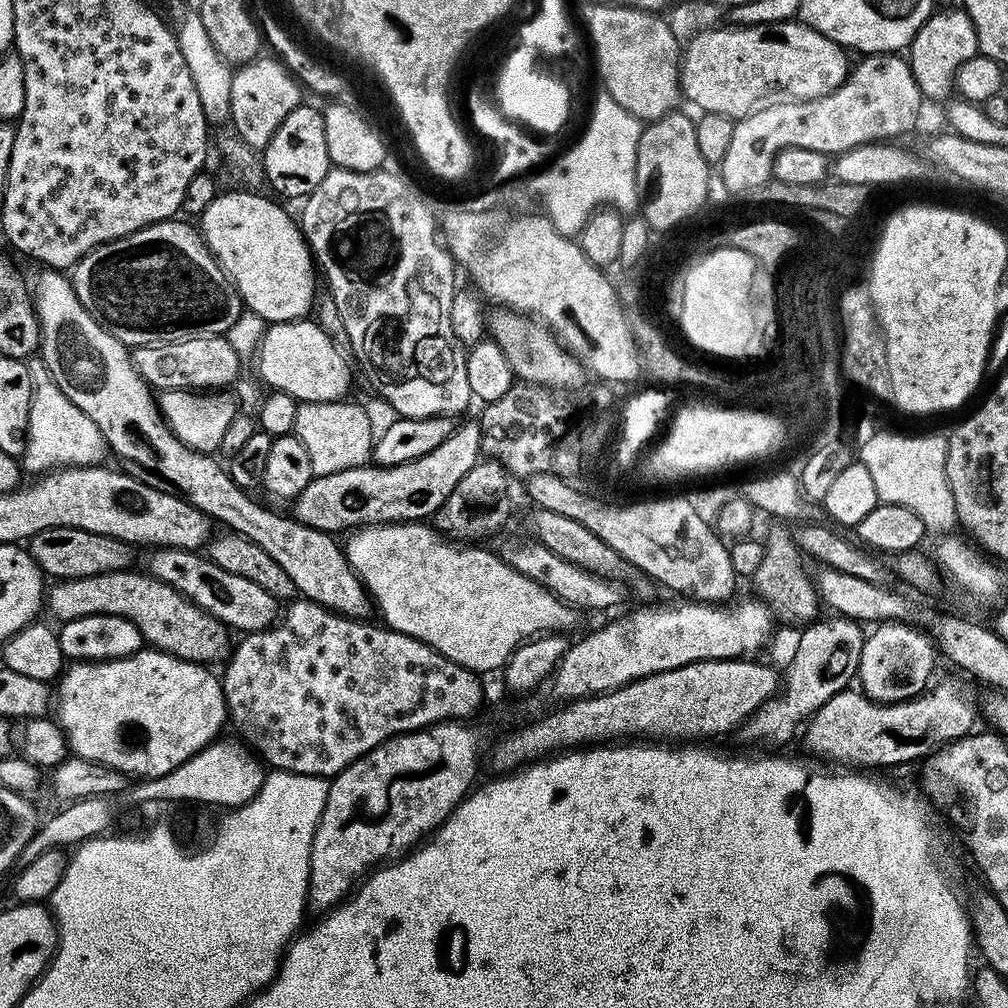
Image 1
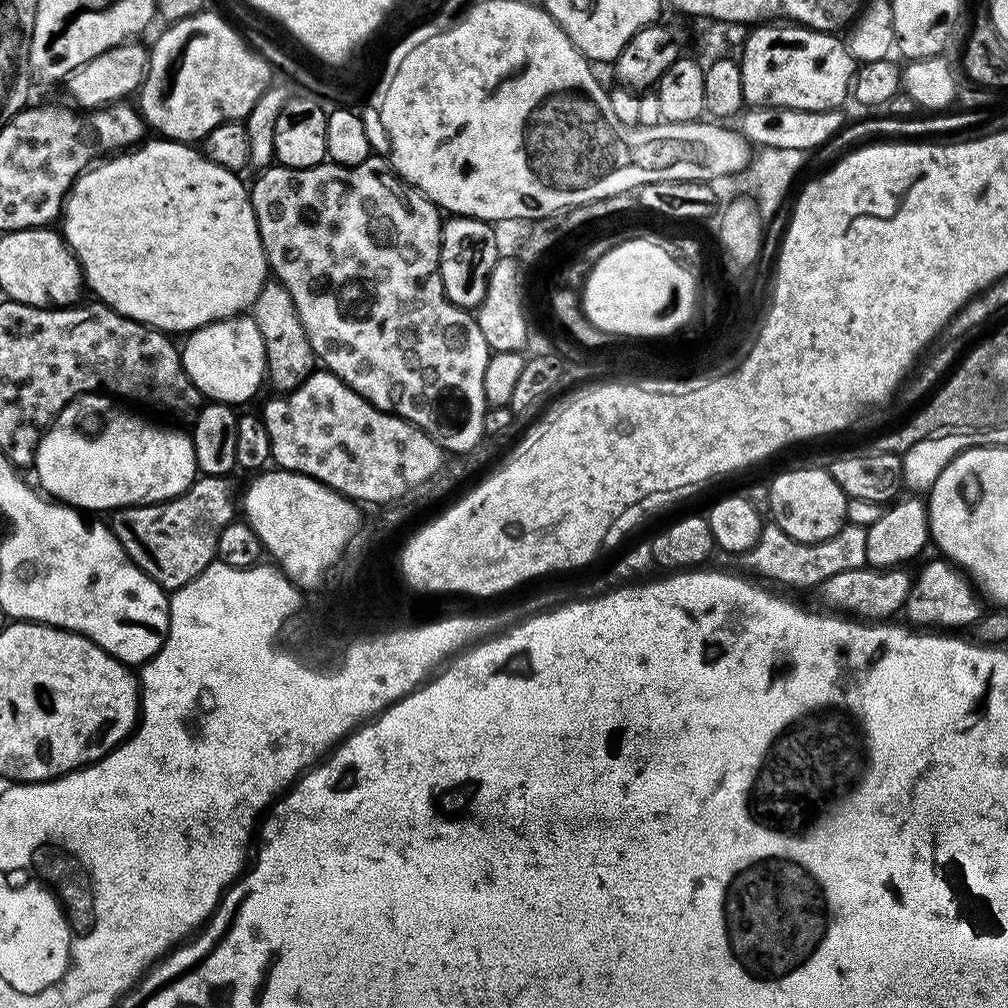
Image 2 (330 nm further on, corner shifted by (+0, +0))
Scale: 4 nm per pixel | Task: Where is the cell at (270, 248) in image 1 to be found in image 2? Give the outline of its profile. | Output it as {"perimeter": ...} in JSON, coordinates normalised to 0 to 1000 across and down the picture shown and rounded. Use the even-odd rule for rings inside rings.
{"perimeter":[[[166,137],[154,138],[151,140],[148,138],[130,149],[108,154],[111,155],[108,159],[103,159],[100,163],[93,164],[92,167],[90,164],[76,175],[71,182],[71,188],[67,189],[67,197],[63,200],[62,233],[63,239],[70,244],[73,253],[78,256],[86,285],[95,293],[92,295],[98,301],[113,307],[125,315],[157,325],[160,329],[186,331],[194,325],[199,325],[202,321],[210,321],[213,317],[225,317],[249,307],[268,274],[266,254],[262,250],[260,236],[256,232],[256,220],[250,207],[247,188],[238,180],[239,176],[233,171],[216,165],[211,159],[207,159],[201,150],[194,148],[193,151],[190,148],[193,146],[189,142]]]}

